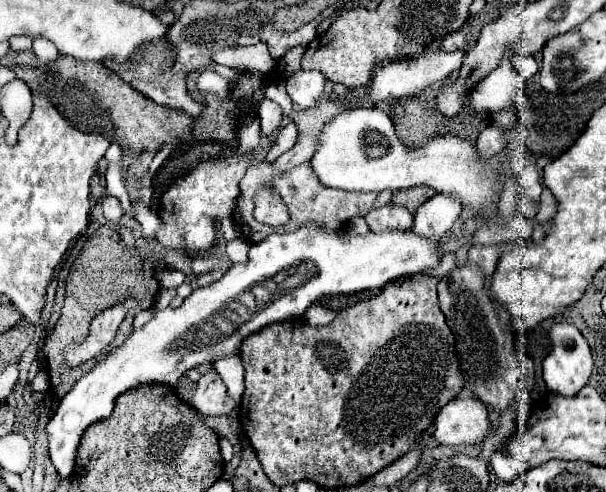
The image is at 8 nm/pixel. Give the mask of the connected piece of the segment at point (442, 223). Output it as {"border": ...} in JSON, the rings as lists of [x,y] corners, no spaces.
{"border":[[[437,194],[431,200],[423,202],[423,206],[419,206],[411,230],[425,238],[443,238],[459,220],[461,212],[463,208],[457,198]]]}

